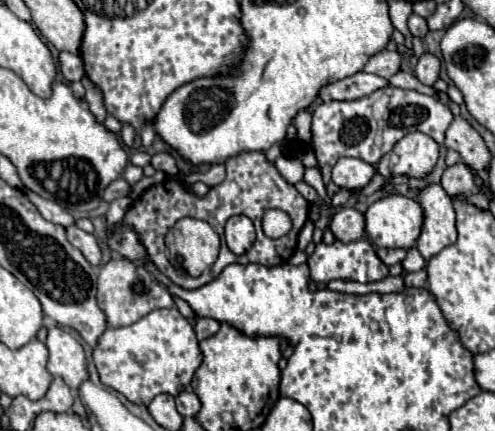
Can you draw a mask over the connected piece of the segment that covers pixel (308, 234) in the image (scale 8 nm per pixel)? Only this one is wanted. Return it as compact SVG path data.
M308 218L308 222L304 224L304 228L300 230L300 236L298 236L298 250L306 250L306 246L312 242L312 228L314 228L314 224Z

